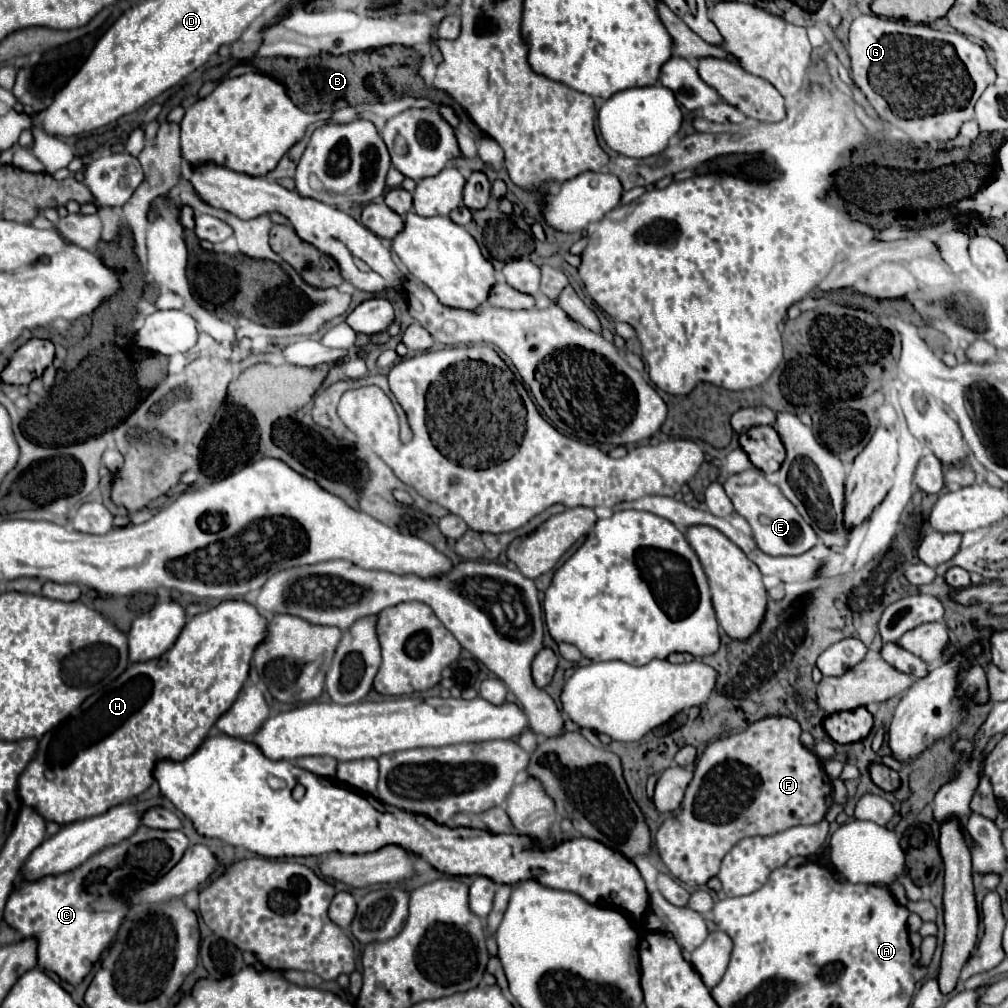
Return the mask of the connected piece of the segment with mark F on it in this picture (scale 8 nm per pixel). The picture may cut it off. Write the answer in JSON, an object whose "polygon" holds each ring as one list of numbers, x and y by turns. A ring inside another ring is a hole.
{"polygon":[[769,715,769,717,763,717,755,723,751,723,745,731,737,733,737,735,731,735,731,737,725,737,725,739,717,739,713,743,707,745,707,749,703,751,703,755,697,759,695,763,695,775,693,775,693,781,689,783,687,791,685,791,685,799,681,803,681,811,671,815,663,825,661,829,657,831,657,851,663,859,663,863,669,867,669,871,673,873,673,877,677,877,679,881,683,881,685,885,689,887,703,887,711,877,715,877,719,873,719,867,721,867,721,861,725,857,725,853,729,853,729,849,739,843,741,839,745,837,753,837,753,835,775,835,775,833,781,833,789,827,795,827,795,825,813,825,813,823,819,823,827,809,831,807,833,803,833,787,831,787,831,779,827,777,825,769,823,769,823,761,811,753,803,743,801,743,801,727,799,723,793,719,793,717,775,717,775,715]]}

